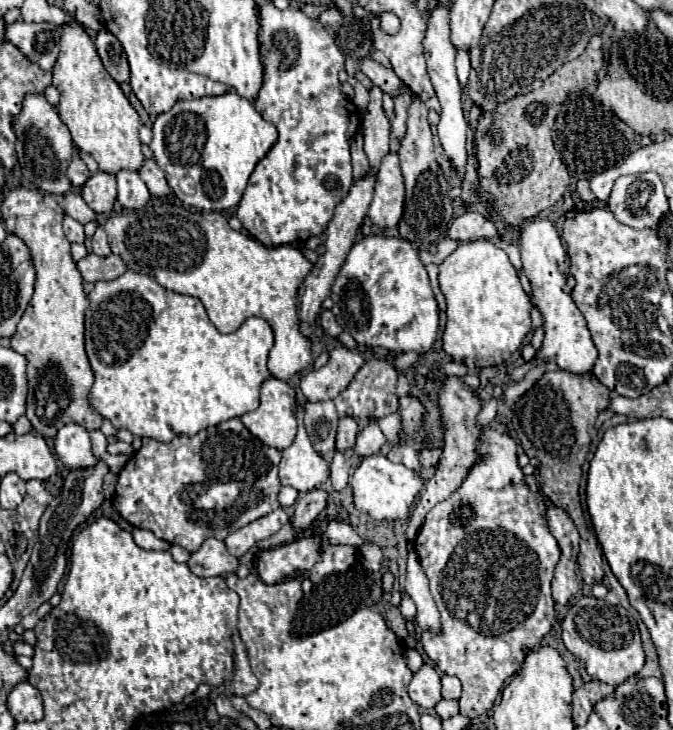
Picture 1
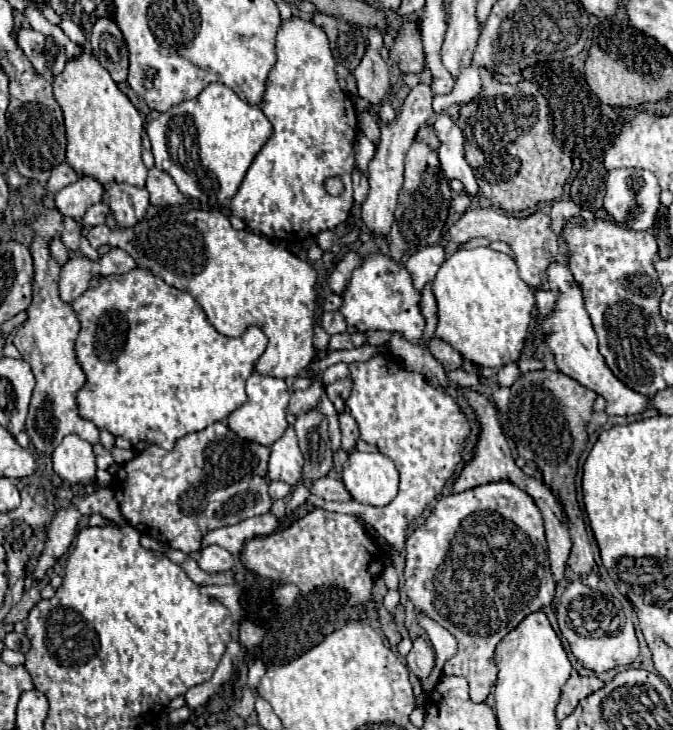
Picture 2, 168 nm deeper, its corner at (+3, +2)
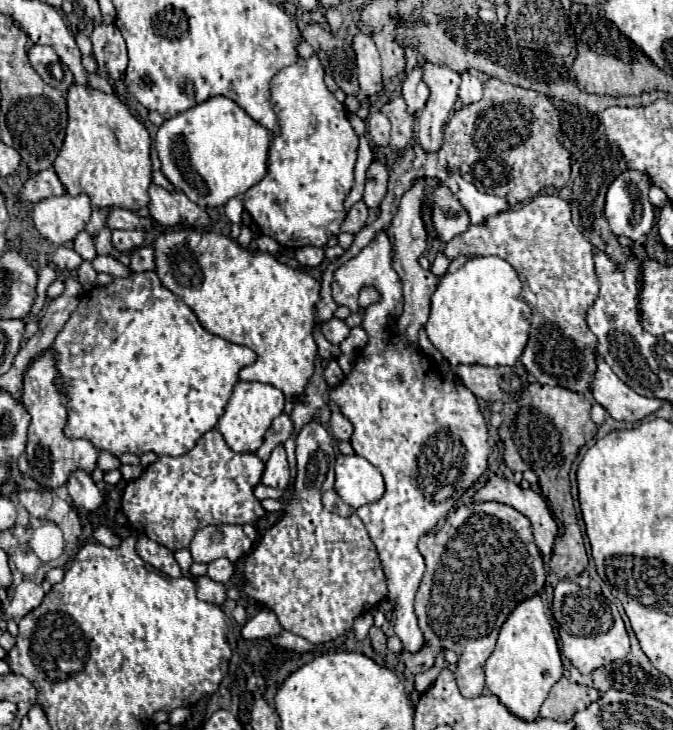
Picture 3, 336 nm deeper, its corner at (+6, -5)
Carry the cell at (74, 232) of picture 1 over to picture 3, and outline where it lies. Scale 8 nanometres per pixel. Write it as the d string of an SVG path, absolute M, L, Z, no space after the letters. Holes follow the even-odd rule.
M60 246L50 254L50 262L62 270L62 272L72 272L82 264L82 258L68 246Z

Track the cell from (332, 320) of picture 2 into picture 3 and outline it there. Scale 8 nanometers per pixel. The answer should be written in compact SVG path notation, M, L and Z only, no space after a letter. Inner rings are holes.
M332 318L328 320L324 326L322 326L322 332L326 336L328 342L332 342L334 346L338 346L350 332L350 328L344 324L344 320L338 320L338 318Z

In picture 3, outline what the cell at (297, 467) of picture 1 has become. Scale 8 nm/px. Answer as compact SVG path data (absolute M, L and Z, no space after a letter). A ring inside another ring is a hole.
M276 446L272 450L272 456L266 462L266 468L264 468L264 474L262 474L262 484L272 486L272 488L280 488L280 490L288 488L290 468L288 468L284 446Z

